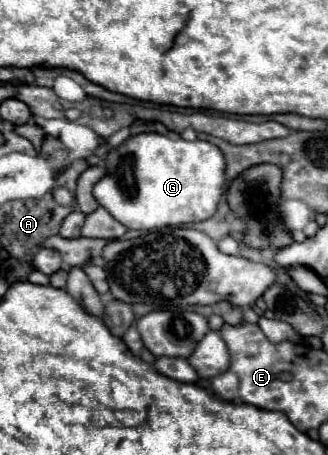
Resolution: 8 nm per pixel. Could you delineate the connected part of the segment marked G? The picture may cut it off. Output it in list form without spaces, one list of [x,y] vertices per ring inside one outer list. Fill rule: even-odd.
[[[155,132],[135,134],[121,146],[109,150],[107,158],[103,160],[103,168],[105,176],[95,184],[93,196],[117,222],[129,230],[161,230],[167,226],[207,220],[215,214],[225,184],[225,160],[221,150],[205,140],[187,142],[175,132],[167,135]]]

